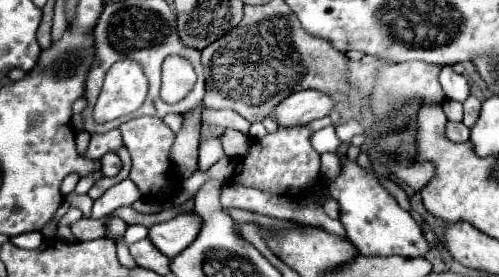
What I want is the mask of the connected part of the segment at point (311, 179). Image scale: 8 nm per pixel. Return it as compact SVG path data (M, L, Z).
M278 127L276 133L252 141L248 153L242 159L236 159L232 181L272 195L302 195L316 189L320 177L320 155L310 147L310 133L308 127Z

